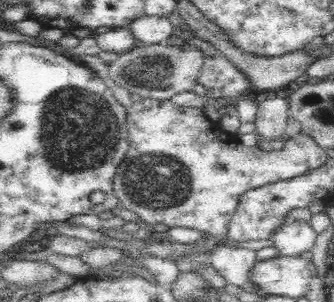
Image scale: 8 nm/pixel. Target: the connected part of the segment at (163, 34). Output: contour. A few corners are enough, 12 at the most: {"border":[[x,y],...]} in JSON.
{"border":[[142,16],[128,26],[138,43],[178,33],[167,17]]}

